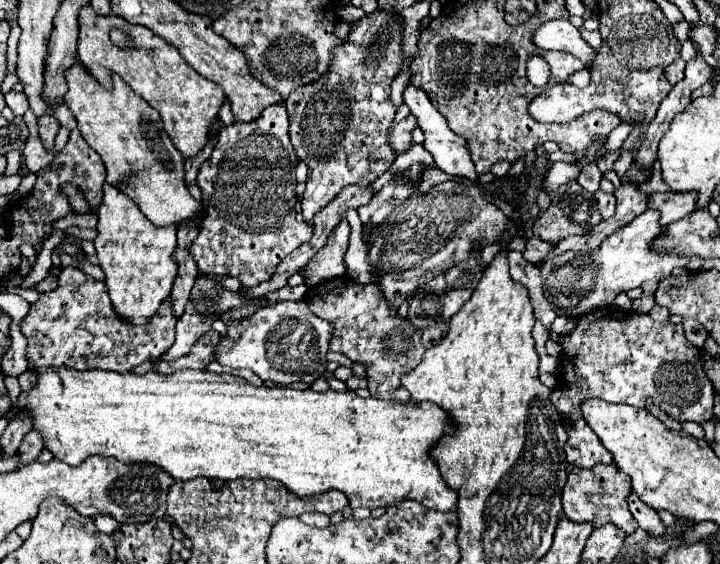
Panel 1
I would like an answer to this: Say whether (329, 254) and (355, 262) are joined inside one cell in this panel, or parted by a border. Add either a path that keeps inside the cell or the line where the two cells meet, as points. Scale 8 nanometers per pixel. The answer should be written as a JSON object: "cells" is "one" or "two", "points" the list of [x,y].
{"cells":"two","points":[[345,218],[347,219],[351,227],[349,246],[348,250],[346,251],[346,254],[344,255],[344,263],[346,266],[345,276]]}

